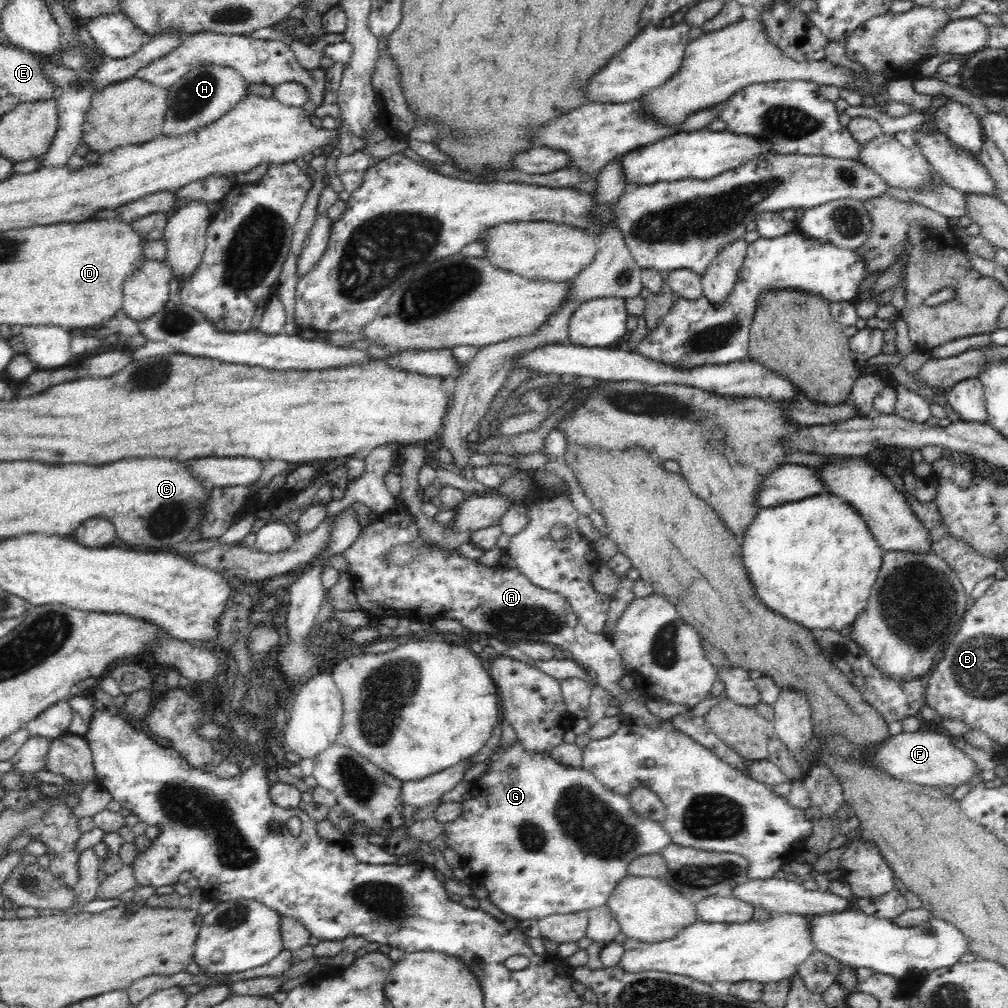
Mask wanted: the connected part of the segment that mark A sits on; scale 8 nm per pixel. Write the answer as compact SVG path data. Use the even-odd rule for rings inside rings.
M396 506L378 514L361 530L343 556L349 564L347 572L352 576L353 592L360 610L370 619L396 616L428 623L444 617L458 621L468 631L480 636L500 634L514 640L560 646L579 665L595 670L598 685L618 699L620 716L625 722L654 728L661 726L663 719L648 710L649 699L638 688L624 690L620 685L629 672L616 647L602 633L588 634L568 599L560 593L534 586L516 568L500 564L484 566L461 555L458 548L438 548L421 542L418 526L407 507ZM402 543L416 545L418 558L406 566L396 566L389 562L389 550Z

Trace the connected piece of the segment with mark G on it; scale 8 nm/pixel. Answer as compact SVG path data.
M518 740L514 741L512 746L504 748L504 750L499 750L500 748L501 746L498 746L488 756L490 764L488 764L486 772L481 777L473 780L472 788L463 795L463 800L461 801L463 804L462 814L459 814L454 822L444 823L443 833L445 841L443 843L452 848L454 852L458 852L462 858L468 858L468 864L472 860L474 862L484 862L482 884L484 884L484 888L488 891L487 898L506 915L520 920L535 918L539 921L552 914L570 914L606 905L611 892L616 888L618 882L627 875L626 870L632 860L646 854L658 854L664 847L673 844L670 835L661 826L661 822L640 817L636 811L632 810L629 795L616 794L606 789L588 771L578 767L559 764L549 752L528 752Z

